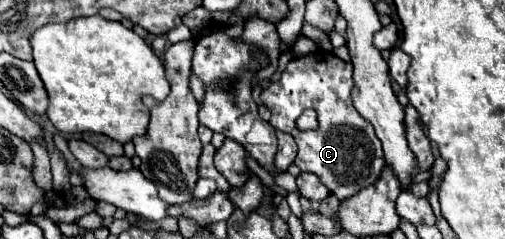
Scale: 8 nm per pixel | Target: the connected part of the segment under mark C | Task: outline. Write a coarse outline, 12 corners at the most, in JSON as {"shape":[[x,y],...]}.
{"shape":[[319,48],[261,92],[295,164],[339,200],[385,166],[353,108],[351,62]]}

